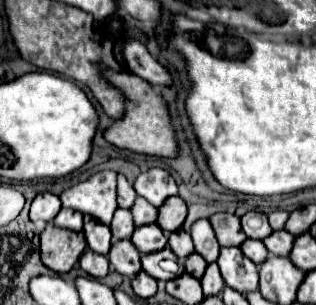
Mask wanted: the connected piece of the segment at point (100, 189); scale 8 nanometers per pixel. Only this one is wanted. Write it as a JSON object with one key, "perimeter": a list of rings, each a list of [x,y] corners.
{"perimeter":[[[100,171],[90,179],[66,189],[60,195],[62,207],[88,213],[110,225],[114,211],[118,209],[116,203],[116,173],[114,171]]]}

